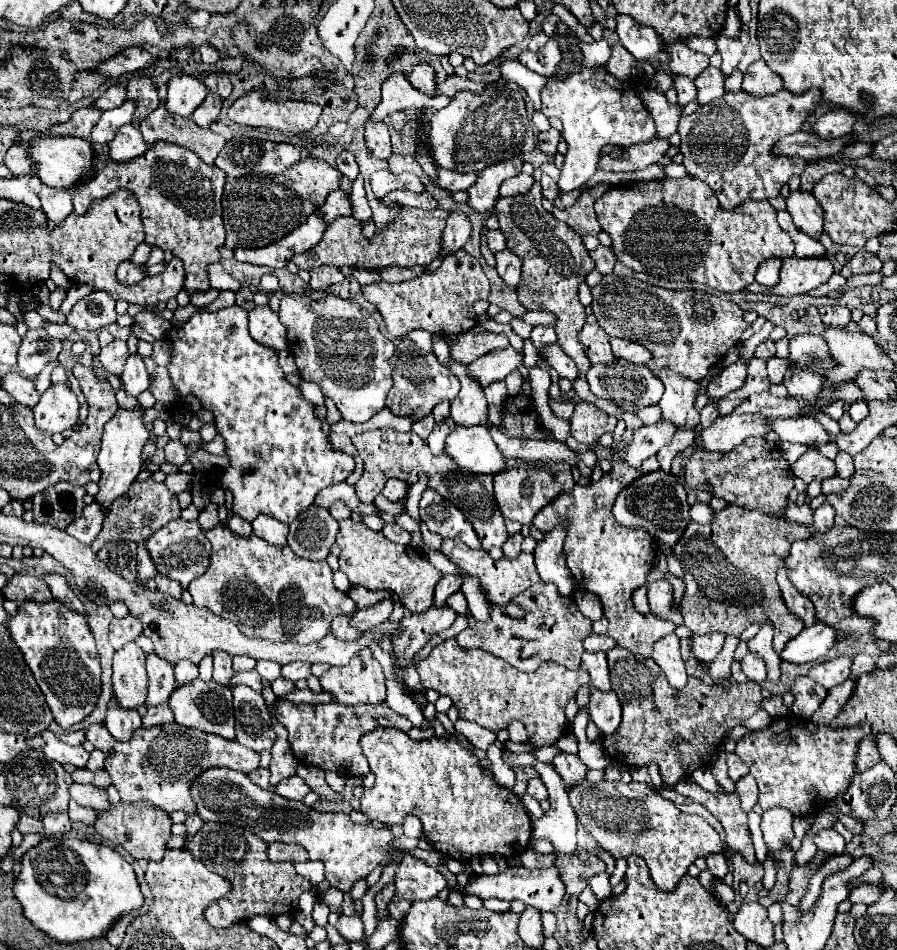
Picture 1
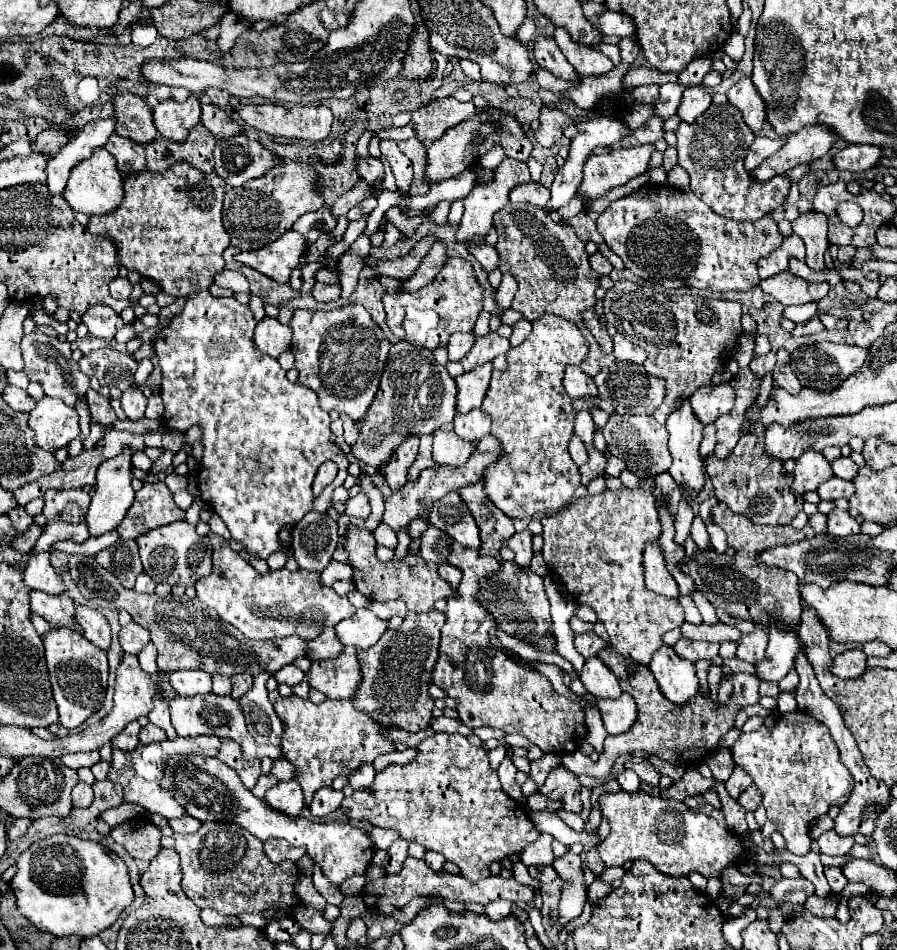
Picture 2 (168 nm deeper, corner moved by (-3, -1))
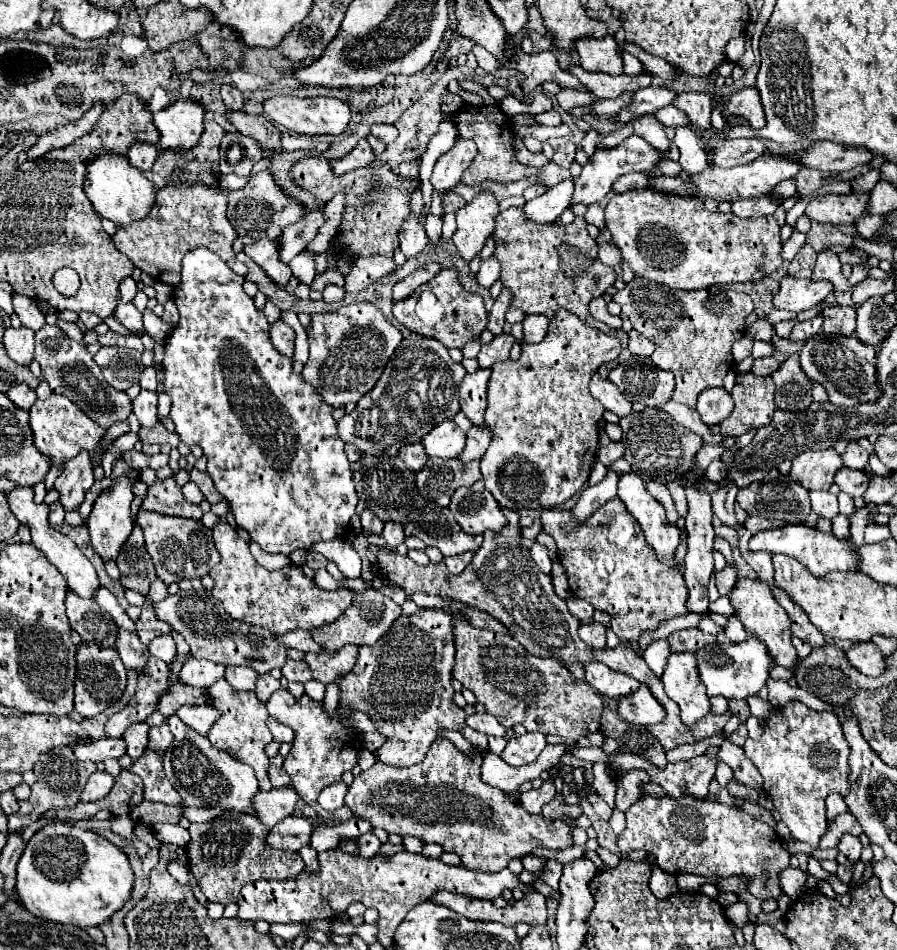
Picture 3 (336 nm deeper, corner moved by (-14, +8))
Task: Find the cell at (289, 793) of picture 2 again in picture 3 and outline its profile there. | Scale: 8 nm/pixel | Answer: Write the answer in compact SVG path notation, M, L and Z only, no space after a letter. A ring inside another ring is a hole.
M273 788L271 792L259 790L253 800L253 812L259 822L263 822L267 828L273 828L283 818L291 816L297 806L297 792L295 788Z

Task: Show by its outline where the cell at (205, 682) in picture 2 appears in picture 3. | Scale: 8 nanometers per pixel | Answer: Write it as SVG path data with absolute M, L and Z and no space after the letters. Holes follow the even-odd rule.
M187 660L179 672L179 682L187 684L187 686L197 686L197 688L207 688L211 684L215 684L217 680L223 678L225 666L215 664L211 660Z

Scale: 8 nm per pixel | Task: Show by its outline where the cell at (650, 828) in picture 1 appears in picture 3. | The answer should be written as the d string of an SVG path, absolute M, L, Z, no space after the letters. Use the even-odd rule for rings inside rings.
M643 796L625 812L625 816L627 828L617 838L621 854L643 848L653 854L659 868L669 874L675 874L677 870L679 874L701 874L707 878L745 878L749 880L747 892L759 900L777 900L783 894L779 872L789 866L789 852L769 824L755 820L735 806L697 800L693 796L683 796L679 800L669 796Z

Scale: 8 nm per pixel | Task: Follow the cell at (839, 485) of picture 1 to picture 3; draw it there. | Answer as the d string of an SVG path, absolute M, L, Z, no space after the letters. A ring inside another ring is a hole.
M841 468L835 474L835 484L839 486L841 492L849 496L863 496L867 486L869 486L869 476L863 470L851 470L851 468Z

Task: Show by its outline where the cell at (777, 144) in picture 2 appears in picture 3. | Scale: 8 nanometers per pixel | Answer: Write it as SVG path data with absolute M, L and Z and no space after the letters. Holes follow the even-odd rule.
M741 138L741 140L725 140L723 144L711 144L713 164L721 168L733 168L739 164L747 164L761 154L765 154L765 140L761 138Z

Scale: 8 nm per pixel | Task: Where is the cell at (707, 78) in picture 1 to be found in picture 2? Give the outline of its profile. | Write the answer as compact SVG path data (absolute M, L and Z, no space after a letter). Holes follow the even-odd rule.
M692 85L684 91L682 103L678 107L678 117L686 123L694 123L712 105L712 95L702 85Z

